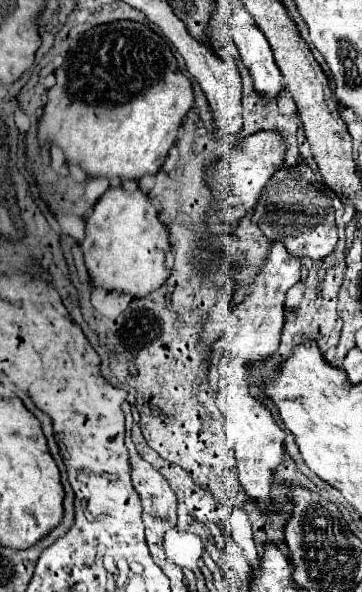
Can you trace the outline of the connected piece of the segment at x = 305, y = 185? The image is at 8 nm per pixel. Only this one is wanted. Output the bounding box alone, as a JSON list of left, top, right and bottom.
[252,163,338,259]

